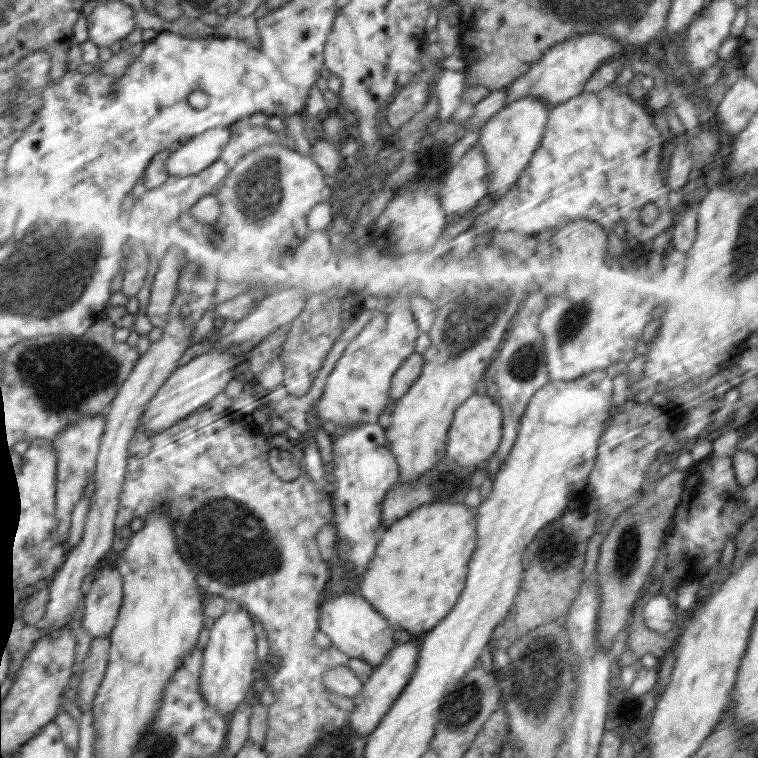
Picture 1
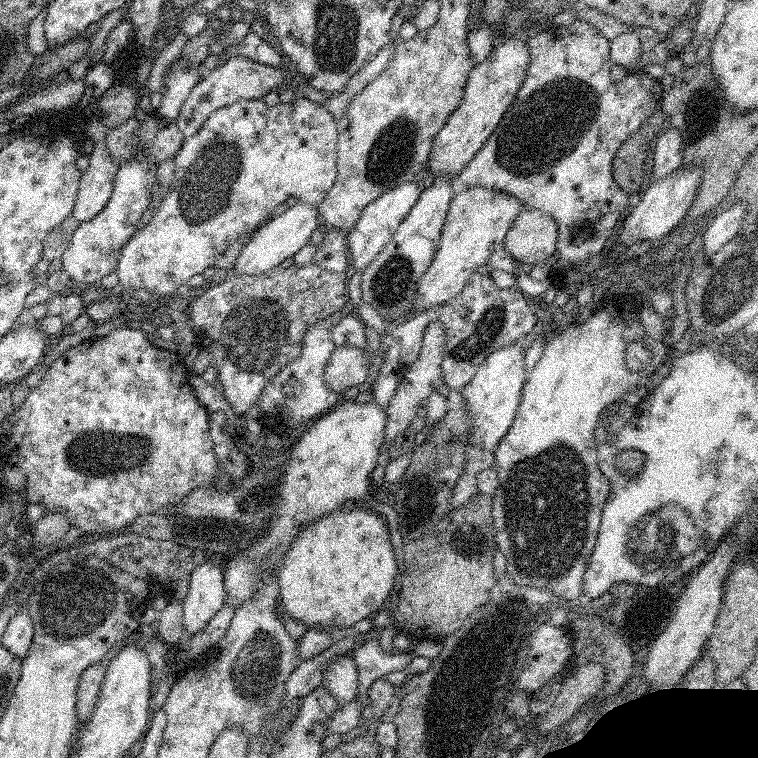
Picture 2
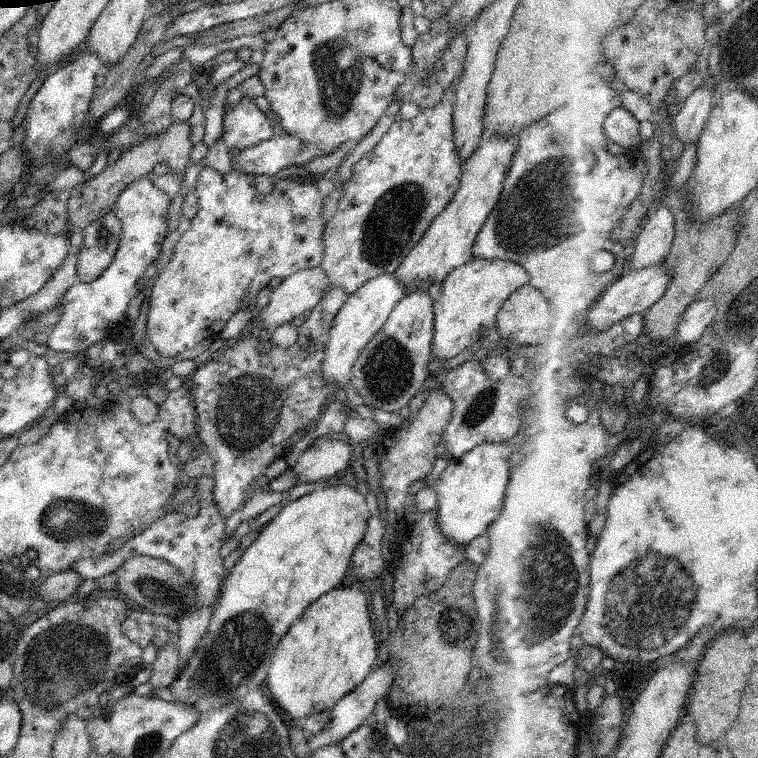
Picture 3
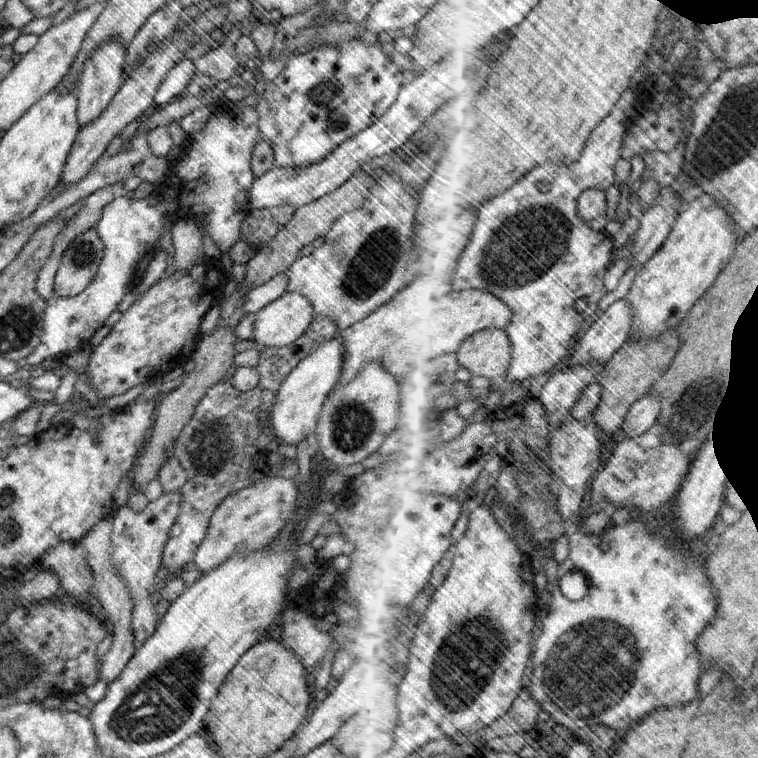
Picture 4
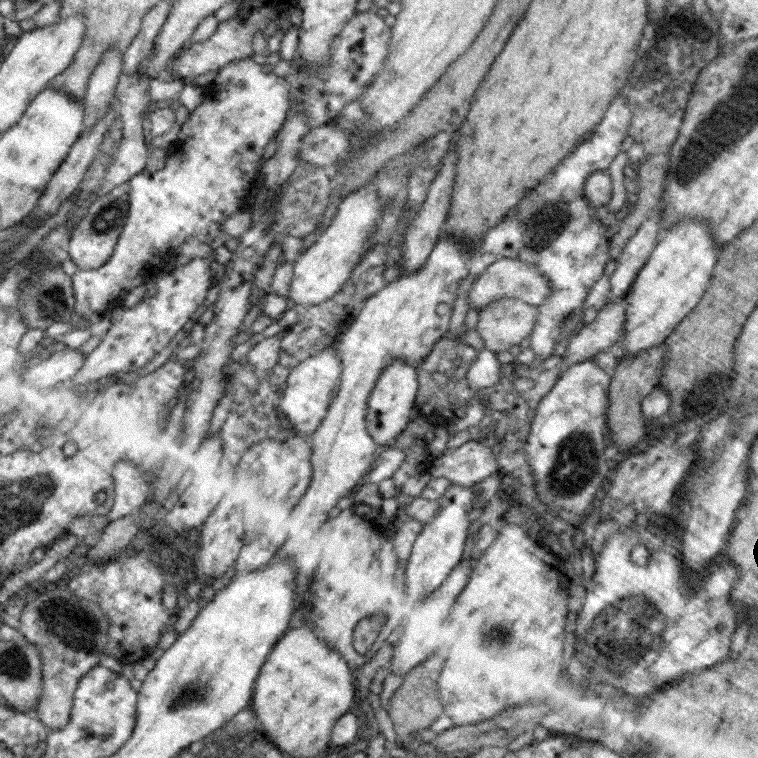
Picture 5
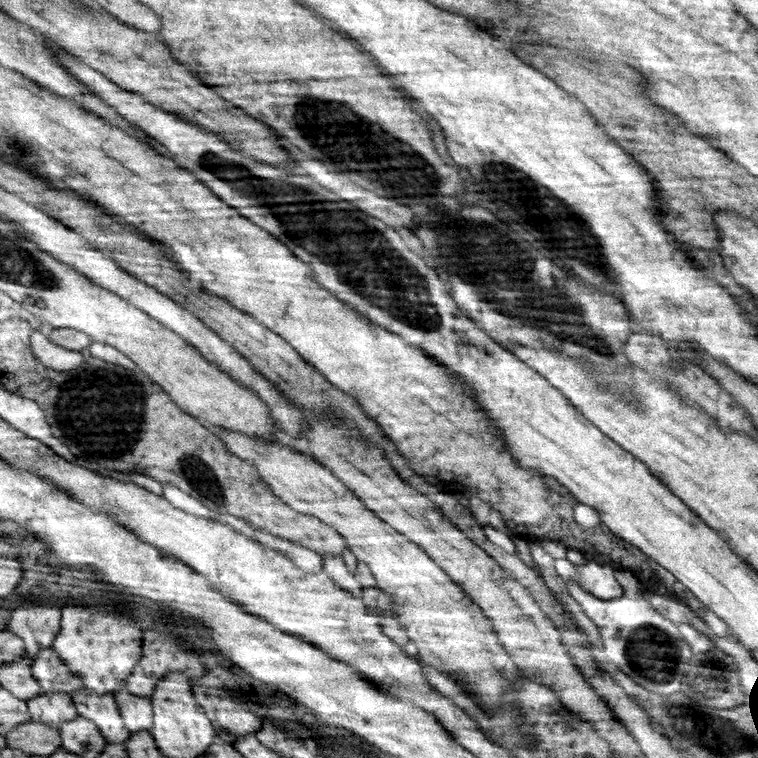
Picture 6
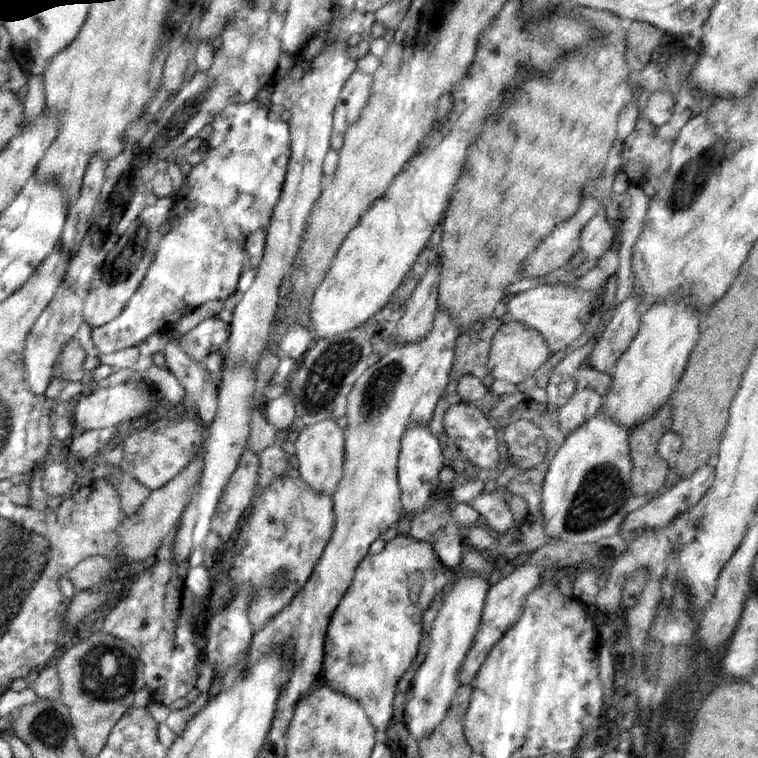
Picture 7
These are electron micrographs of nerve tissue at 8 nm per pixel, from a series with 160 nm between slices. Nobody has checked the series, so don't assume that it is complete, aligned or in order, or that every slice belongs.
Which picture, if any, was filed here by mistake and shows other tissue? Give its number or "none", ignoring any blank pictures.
6

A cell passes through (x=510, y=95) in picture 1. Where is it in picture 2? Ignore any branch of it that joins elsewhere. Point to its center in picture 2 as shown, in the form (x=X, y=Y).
(x=492, y=87)

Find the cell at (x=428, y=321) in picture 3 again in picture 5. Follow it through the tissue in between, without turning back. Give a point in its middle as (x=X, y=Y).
(x=391, y=407)

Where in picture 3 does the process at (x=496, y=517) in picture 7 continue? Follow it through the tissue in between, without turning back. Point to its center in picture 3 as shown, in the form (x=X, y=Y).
(x=483, y=412)

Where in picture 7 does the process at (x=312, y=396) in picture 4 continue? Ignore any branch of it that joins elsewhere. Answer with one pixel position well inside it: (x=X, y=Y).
(x=320, y=450)

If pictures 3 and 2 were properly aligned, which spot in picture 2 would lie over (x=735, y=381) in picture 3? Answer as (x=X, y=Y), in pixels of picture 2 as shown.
(x=740, y=318)

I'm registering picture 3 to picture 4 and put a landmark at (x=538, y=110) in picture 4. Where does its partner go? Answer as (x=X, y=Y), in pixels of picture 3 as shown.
(x=549, y=69)

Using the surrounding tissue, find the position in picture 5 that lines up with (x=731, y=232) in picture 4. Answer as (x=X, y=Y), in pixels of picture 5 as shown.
(x=751, y=194)

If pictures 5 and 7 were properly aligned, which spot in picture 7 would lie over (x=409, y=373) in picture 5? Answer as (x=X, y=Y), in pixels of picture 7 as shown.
(x=429, y=411)

